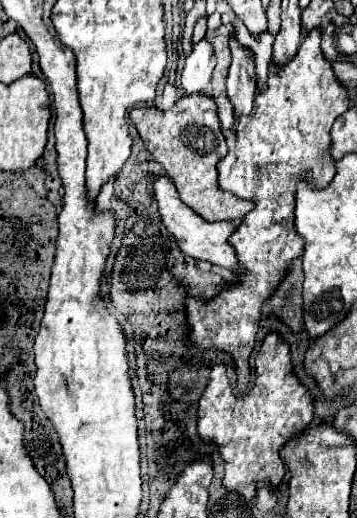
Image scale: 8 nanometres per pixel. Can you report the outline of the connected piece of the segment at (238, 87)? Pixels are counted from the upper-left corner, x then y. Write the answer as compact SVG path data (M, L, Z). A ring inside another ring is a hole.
M235 29L231 31L231 35L233 35L233 43L231 43L233 63L227 77L227 93L235 107L235 117L239 117L239 115L249 115L253 109L253 95L257 89L255 57L247 51L247 47L243 47L237 41Z

